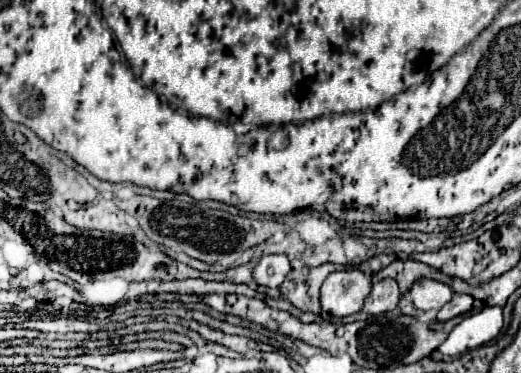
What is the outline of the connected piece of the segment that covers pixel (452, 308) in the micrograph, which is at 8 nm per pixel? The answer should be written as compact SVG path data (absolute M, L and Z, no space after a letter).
M454 294L452 300L438 310L438 320L446 322L446 320L450 320L454 316L470 312L472 310L472 302L474 302L474 298L468 296L468 294Z

